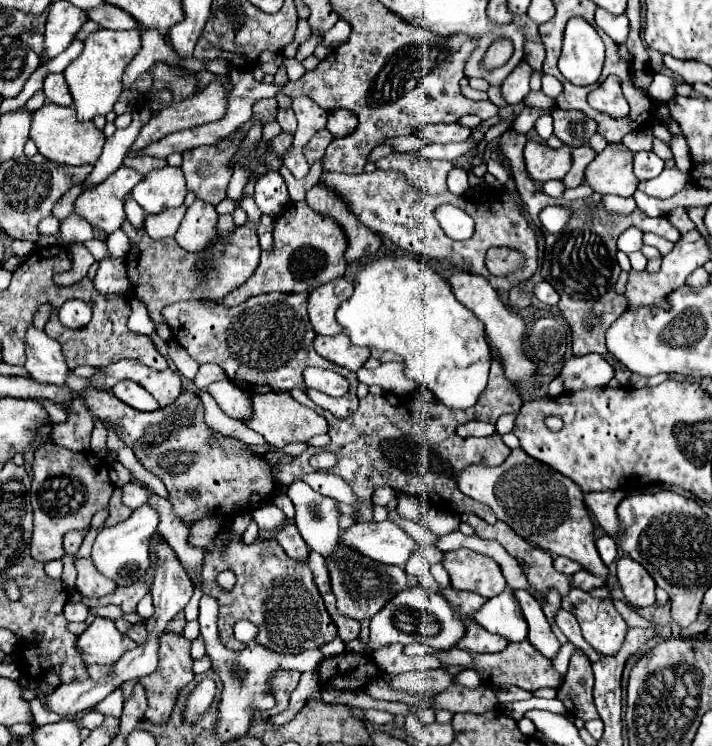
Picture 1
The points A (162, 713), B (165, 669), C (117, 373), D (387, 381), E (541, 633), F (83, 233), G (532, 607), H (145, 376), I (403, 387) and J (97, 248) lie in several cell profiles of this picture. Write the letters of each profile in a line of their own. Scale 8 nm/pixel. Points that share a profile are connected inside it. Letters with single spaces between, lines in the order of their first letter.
A B
C H
D I
E G
F
J

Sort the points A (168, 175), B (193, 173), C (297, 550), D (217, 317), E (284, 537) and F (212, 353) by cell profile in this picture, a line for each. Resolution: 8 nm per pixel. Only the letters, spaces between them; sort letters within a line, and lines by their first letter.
A
B
C E
D F

